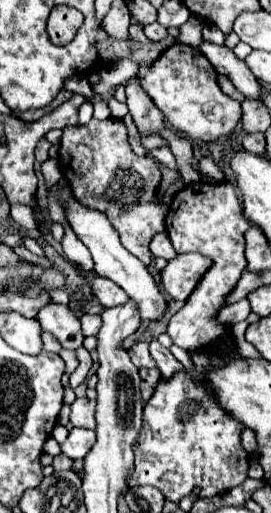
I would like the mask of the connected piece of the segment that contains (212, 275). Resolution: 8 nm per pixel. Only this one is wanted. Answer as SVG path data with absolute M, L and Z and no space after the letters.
M231 181L221 183L189 183L173 197L171 209L167 213L167 233L173 241L177 253L201 253L211 257L213 265L201 277L199 285L193 289L187 303L171 317L167 333L175 345L193 351L217 343L221 337L231 333L229 327L215 321L217 309L223 305L227 293L237 285L241 273L247 267L245 261L245 231L251 223L243 215L243 205L237 197L237 185Z

